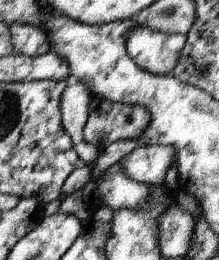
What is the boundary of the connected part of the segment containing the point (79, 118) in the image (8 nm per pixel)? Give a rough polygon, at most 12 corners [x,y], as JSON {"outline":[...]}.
{"outline":[[72,79],[60,102],[64,131],[87,166],[99,156],[83,139],[92,96]]}

